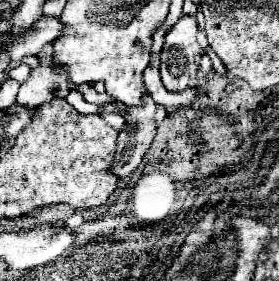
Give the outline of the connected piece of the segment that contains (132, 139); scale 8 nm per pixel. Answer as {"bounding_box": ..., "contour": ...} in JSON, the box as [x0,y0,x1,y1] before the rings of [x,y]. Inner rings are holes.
{"bounding_box":[112,95,156,177],"contour":[[[146,95],[142,107],[128,107],[128,113],[124,115],[128,119],[128,133],[124,131],[118,137],[116,161],[112,163],[114,175],[128,177],[142,163],[156,135],[154,113],[156,113],[156,103],[150,99],[150,95]]]}

